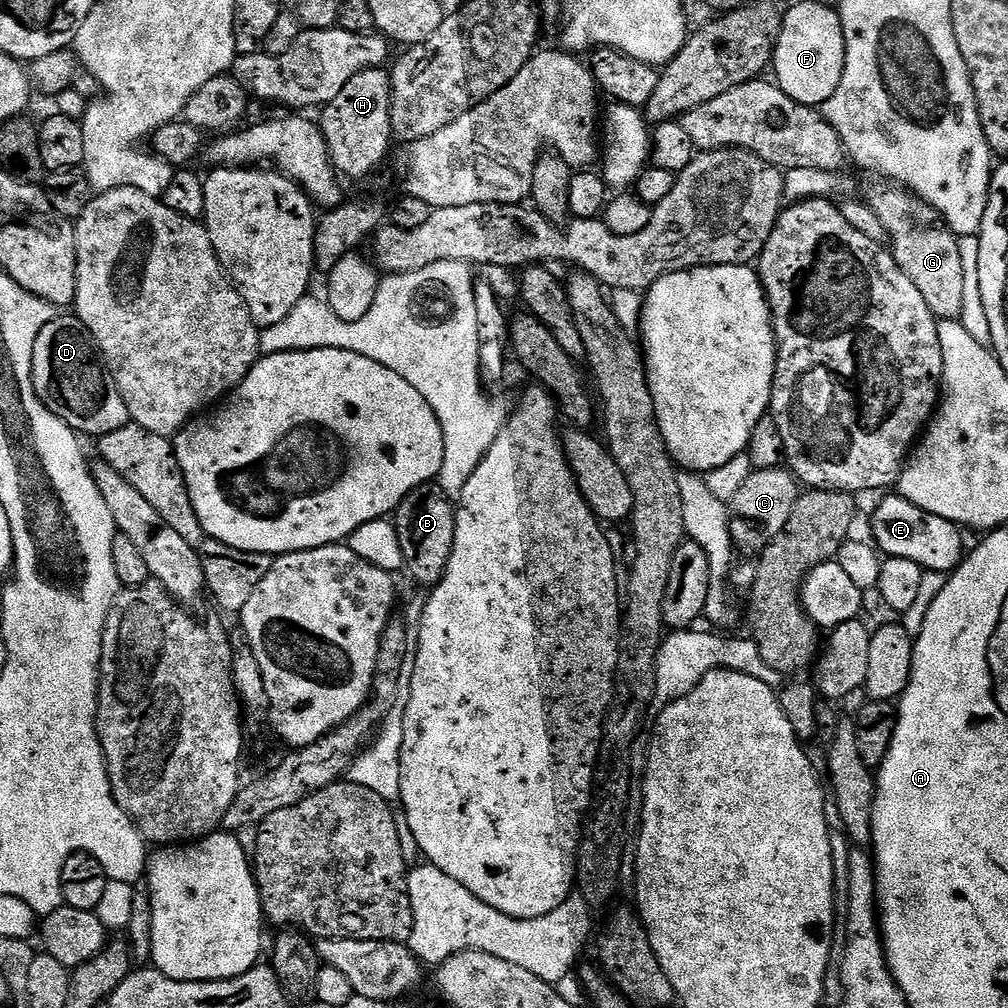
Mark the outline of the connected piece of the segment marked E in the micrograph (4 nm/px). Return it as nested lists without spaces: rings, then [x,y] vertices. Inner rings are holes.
[[[899,494],[886,497],[872,516],[871,539],[885,557],[910,558],[910,562],[918,562],[918,566],[930,572],[951,574],[960,567],[966,555],[960,532],[961,529],[946,518],[938,518],[938,514],[914,506]]]

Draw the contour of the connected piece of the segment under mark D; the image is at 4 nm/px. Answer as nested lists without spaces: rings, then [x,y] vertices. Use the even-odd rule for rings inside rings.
[[[75,314],[57,315],[46,326],[42,326],[42,334],[34,342],[32,355],[32,385],[36,396],[62,422],[71,426],[72,431],[85,437],[99,438],[114,430],[122,430],[130,422],[126,402],[122,402],[122,394],[114,382],[91,336],[84,324]]]

